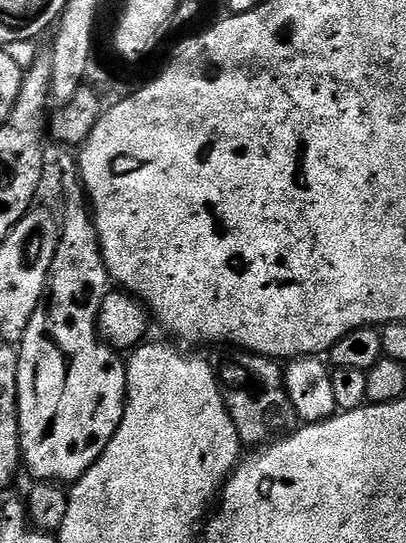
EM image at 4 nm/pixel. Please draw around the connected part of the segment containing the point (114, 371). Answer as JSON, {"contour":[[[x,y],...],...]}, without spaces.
{"contour":[[[64,157],[60,161],[60,185],[64,188],[64,217],[62,213],[62,228],[60,242],[54,255],[54,263],[48,272],[48,287],[44,290],[44,300],[30,315],[30,323],[24,332],[24,338],[18,343],[18,415],[20,416],[20,452],[26,469],[33,473],[36,481],[55,481],[57,483],[75,483],[80,476],[106,451],[110,439],[118,431],[124,414],[124,402],[128,400],[128,367],[125,358],[103,340],[97,330],[96,320],[102,307],[102,299],[110,292],[108,269],[104,265],[104,256],[100,253],[100,240],[96,234],[94,214],[90,208],[88,195],[84,191],[84,183],[80,180],[78,165],[75,160]]]}

